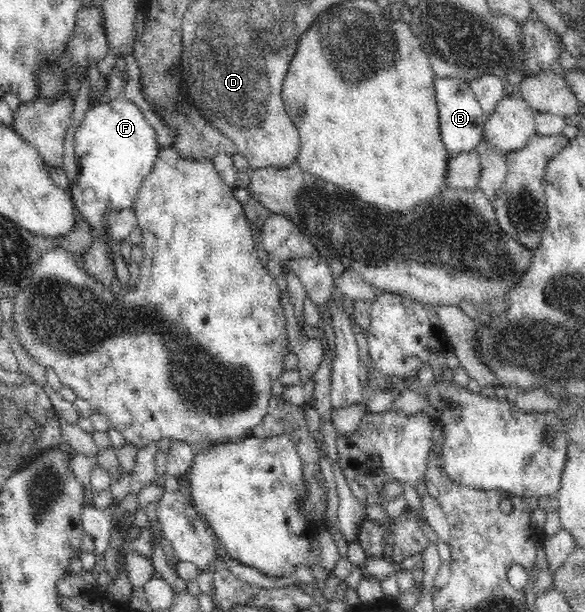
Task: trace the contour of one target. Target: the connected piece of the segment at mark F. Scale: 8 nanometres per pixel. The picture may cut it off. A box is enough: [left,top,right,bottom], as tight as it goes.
[70,95,161,244]

